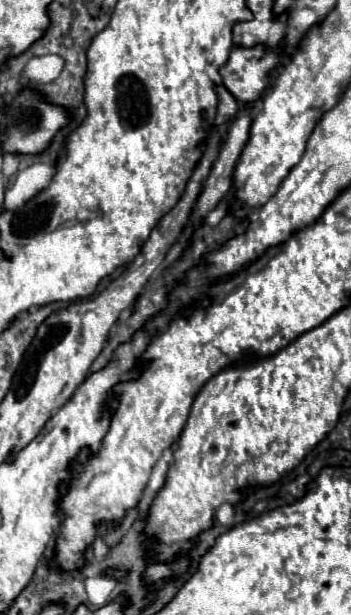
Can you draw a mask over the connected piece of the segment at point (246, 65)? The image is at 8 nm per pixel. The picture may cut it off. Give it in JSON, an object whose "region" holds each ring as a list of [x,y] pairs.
{"region":[[[263,45],[243,49],[233,47],[229,61],[223,65],[223,85],[241,103],[257,101],[271,81],[271,71],[281,63],[281,49],[267,51]]]}

